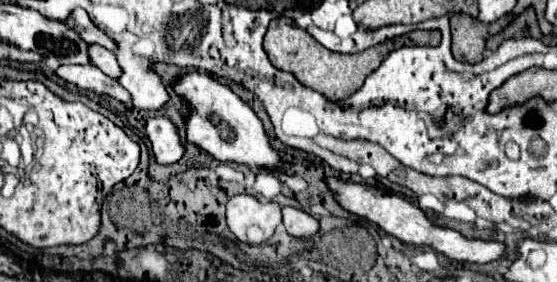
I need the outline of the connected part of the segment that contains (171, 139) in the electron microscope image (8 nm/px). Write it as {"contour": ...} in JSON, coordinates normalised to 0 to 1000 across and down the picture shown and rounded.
{"contour":[[[268,415],[260,429],[260,479],[275,514],[275,550],[285,585],[318,578],[329,557],[329,514],[314,443],[300,415]]]}

